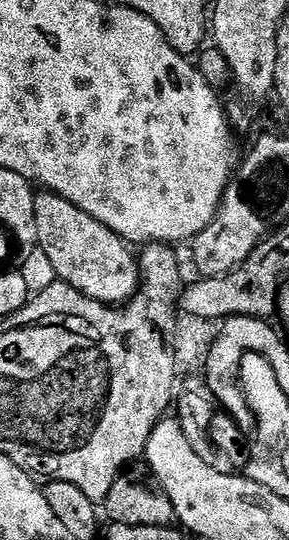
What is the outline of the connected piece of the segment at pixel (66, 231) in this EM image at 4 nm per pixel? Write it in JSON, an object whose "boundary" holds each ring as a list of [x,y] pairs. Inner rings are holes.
{"boundary":[[[48,191],[38,192],[35,196],[35,227],[37,228],[37,245],[51,259],[51,267],[55,267],[57,280],[69,284],[76,291],[89,296],[107,306],[123,306],[137,293],[139,284],[139,261],[132,253],[130,246],[115,231],[111,231],[99,219],[87,215],[87,211],[79,211],[75,203],[67,203],[59,195]]]}

